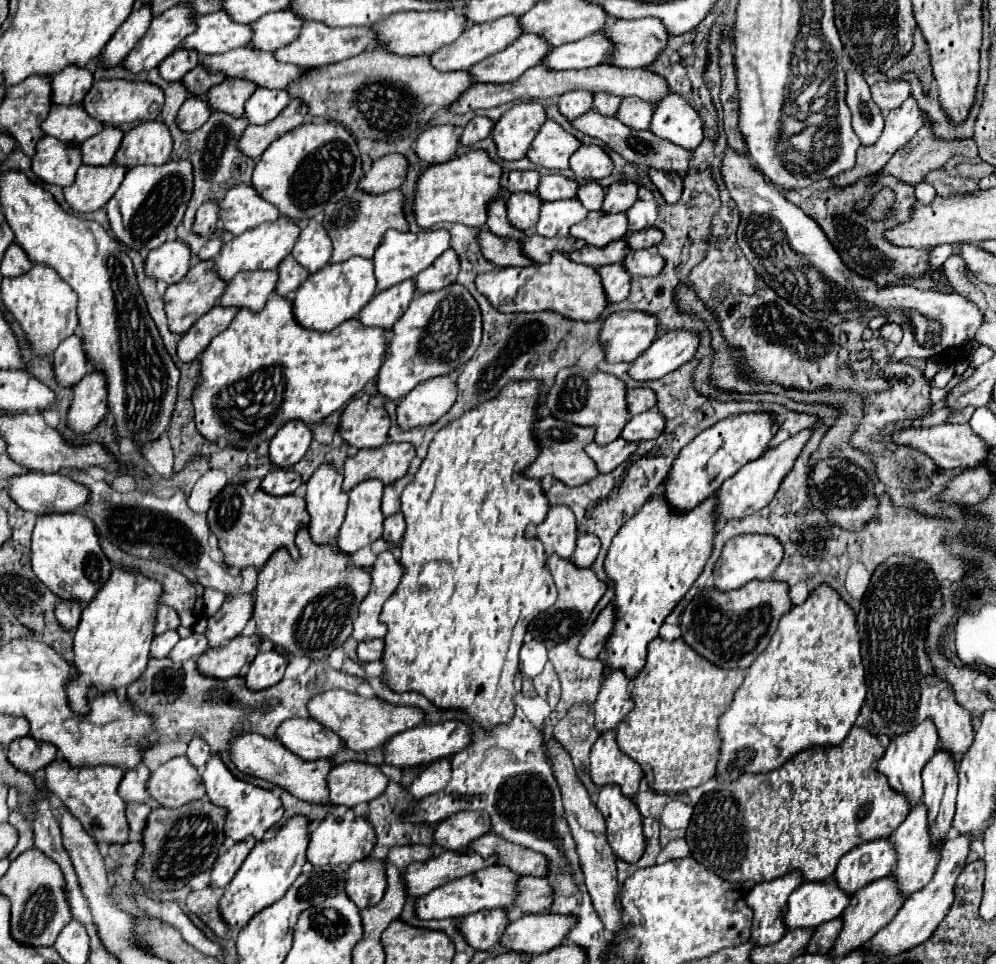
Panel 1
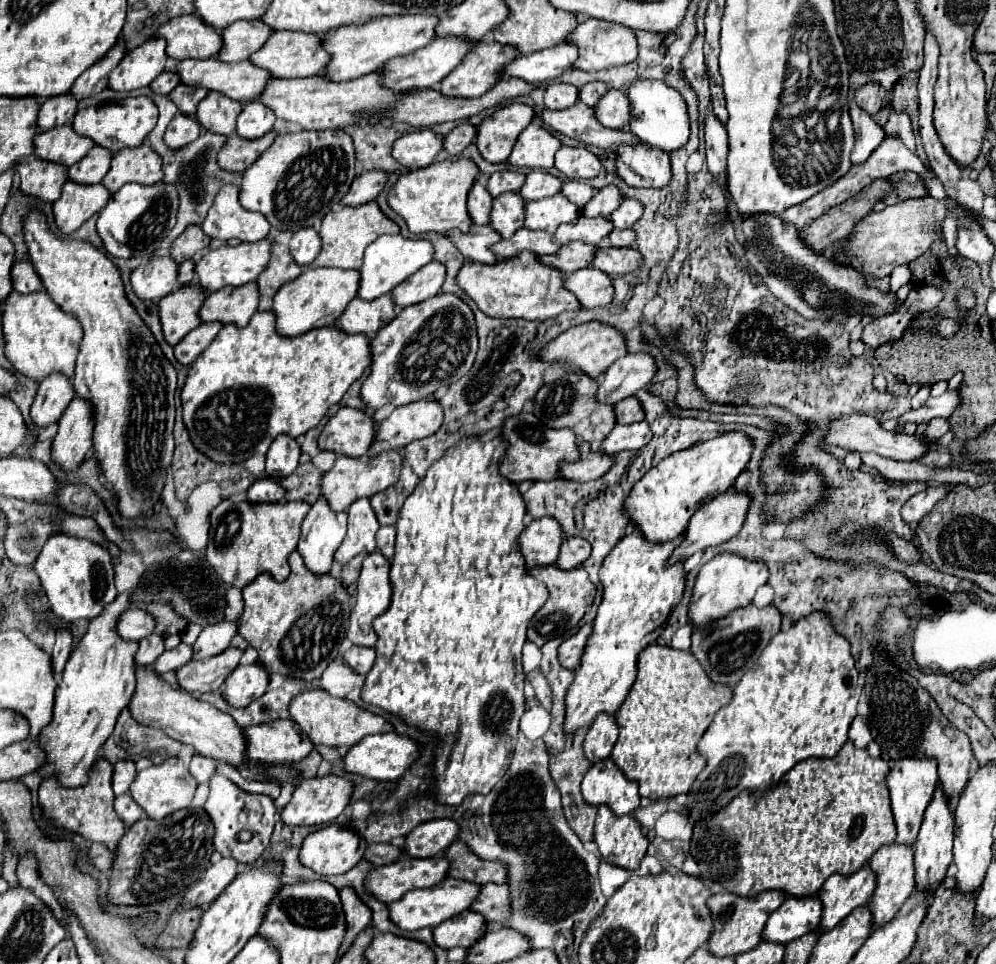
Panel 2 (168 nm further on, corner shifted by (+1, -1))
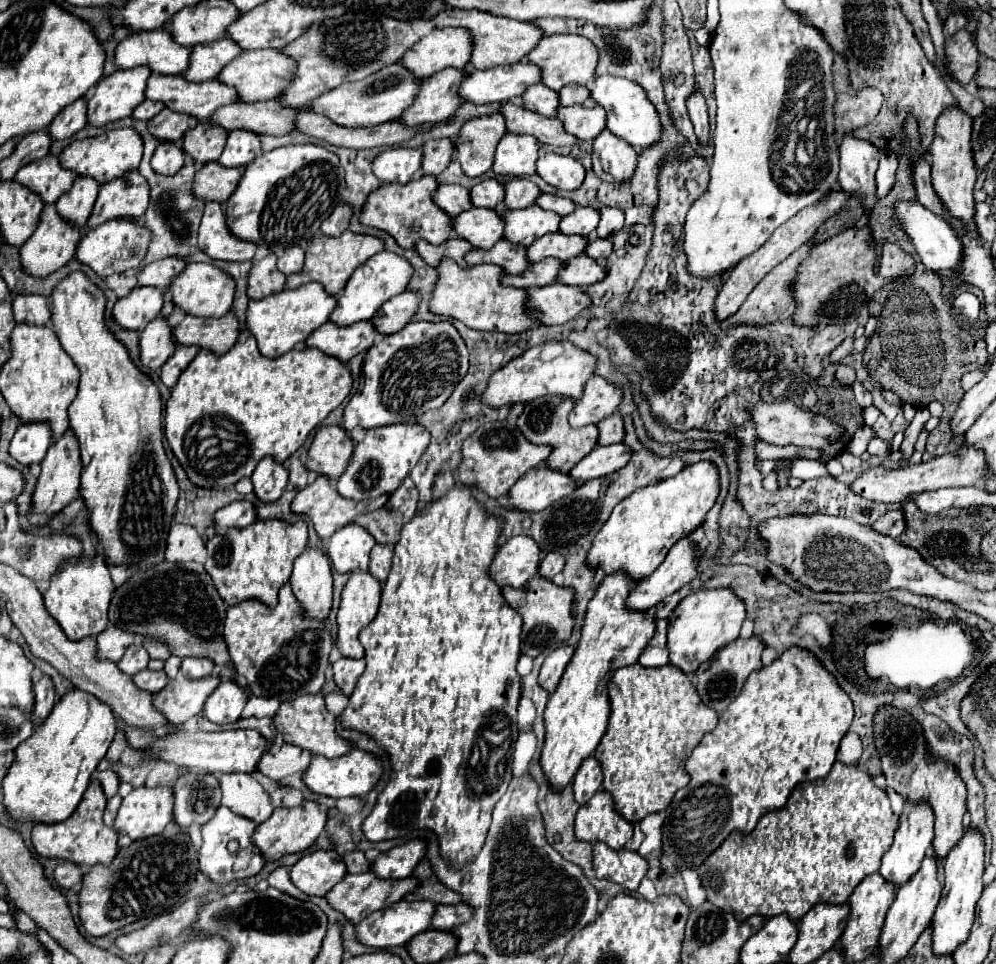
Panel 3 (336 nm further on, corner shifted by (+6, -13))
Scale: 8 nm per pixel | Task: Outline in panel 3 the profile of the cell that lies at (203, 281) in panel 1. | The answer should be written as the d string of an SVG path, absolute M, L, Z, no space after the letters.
M156 318L140 332L140 362L150 370L160 370L160 366L170 358L176 350L174 342L170 342L170 326Z

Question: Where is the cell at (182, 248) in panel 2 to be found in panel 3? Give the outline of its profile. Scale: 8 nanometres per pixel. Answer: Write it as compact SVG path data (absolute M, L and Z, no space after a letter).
M164 258L158 262L152 262L148 266L144 266L136 278L138 278L138 288L140 286L154 286L154 288L166 288L166 282L170 282L170 278L174 278L174 274L182 272L182 268L186 266L186 262L182 262L182 258Z

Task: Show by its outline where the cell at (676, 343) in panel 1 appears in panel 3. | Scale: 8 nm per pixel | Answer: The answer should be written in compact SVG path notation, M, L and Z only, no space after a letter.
M592 376L582 390L582 398L576 400L574 410L568 416L572 428L582 428L588 424L598 424L618 410L622 400L622 390L604 378Z

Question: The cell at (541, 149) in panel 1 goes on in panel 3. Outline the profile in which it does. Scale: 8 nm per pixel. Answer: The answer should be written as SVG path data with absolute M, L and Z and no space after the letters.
M504 134L496 146L492 170L500 176L532 176L536 172L538 150L536 138Z

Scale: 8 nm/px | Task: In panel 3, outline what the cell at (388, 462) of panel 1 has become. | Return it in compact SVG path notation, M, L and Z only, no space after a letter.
M318 476L312 484L308 484L306 488L302 488L296 494L296 498L292 500L292 506L290 508L292 508L294 514L308 516L312 520L312 524L314 524L314 530L316 530L318 538L320 540L328 540L336 530L340 530L346 524L352 524L358 514L378 510L380 506L386 504L386 500L388 500L388 496L378 496L378 498L362 500L362 502L354 502L354 500L348 500L348 498L342 498L342 496L338 496L338 492L334 492L334 482L332 480Z

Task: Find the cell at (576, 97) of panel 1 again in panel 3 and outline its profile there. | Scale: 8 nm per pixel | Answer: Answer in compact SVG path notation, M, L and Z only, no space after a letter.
M542 82L532 84L526 88L526 92L522 94L522 102L526 110L532 110L536 114L542 116L554 116L554 110L558 108L558 94L554 90L550 90L548 86L542 86Z

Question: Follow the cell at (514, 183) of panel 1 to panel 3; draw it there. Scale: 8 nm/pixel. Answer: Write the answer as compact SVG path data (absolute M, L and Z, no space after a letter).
M484 180L470 190L472 206L482 208L496 208L504 200L504 190L498 180Z

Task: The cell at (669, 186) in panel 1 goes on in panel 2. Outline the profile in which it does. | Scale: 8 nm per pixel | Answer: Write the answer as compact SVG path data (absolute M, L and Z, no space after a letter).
M621 146L617 170L627 186L661 188L671 182L669 154L651 146Z

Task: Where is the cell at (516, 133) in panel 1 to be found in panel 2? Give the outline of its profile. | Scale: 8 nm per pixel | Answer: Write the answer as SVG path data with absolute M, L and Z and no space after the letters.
M519 102L503 106L495 114L487 116L479 126L475 140L481 156L495 164L507 162L515 146L515 138L519 138L519 134L527 128L527 124L533 122L533 118L533 108Z

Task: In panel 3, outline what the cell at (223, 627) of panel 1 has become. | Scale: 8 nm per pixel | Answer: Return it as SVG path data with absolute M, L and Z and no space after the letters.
M184 658L180 672L190 680L200 680L200 678L210 676L212 668L214 668L214 664L206 662L206 658Z

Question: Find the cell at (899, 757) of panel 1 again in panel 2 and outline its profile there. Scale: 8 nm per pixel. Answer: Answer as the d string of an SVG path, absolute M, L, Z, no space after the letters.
M899 758L893 760L893 768L887 772L887 788L891 792L891 808L897 824L897 842L913 844L923 822L923 812L937 786L937 762L935 758Z

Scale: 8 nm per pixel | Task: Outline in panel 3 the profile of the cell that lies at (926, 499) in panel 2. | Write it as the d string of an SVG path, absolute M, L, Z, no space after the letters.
M902 510L898 512L886 512L884 516L880 516L874 524L870 524L876 532L884 534L884 536L892 536L892 538L900 538L902 530L906 528L906 522L902 522Z

